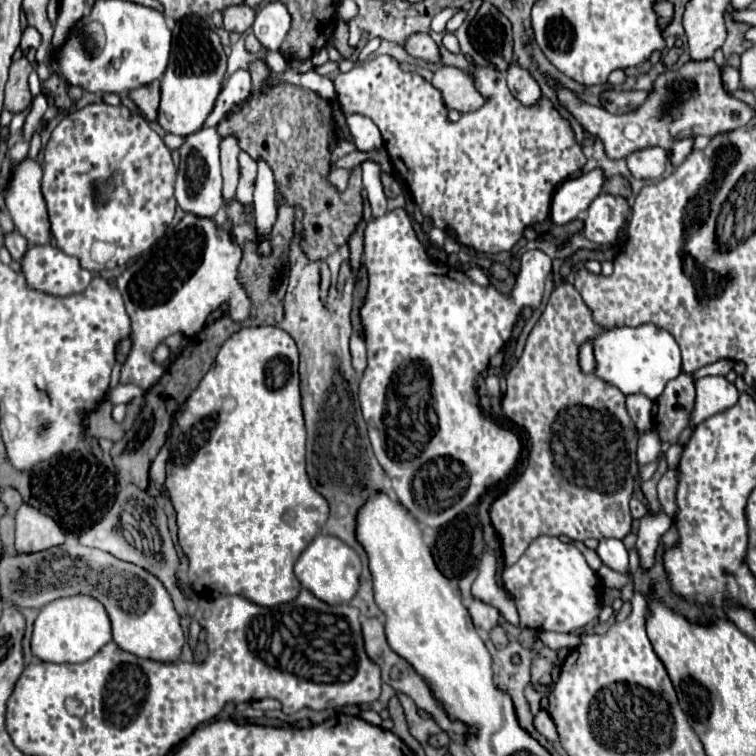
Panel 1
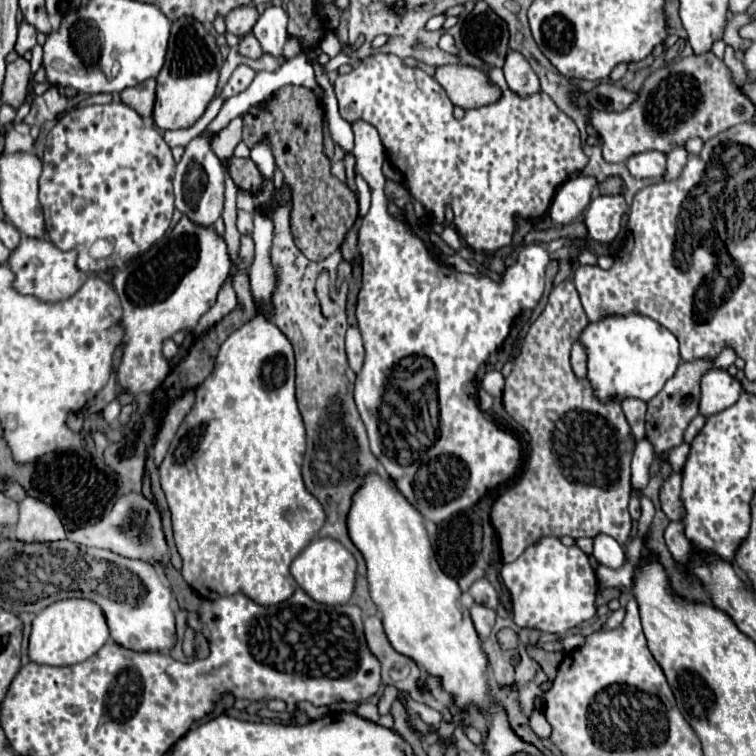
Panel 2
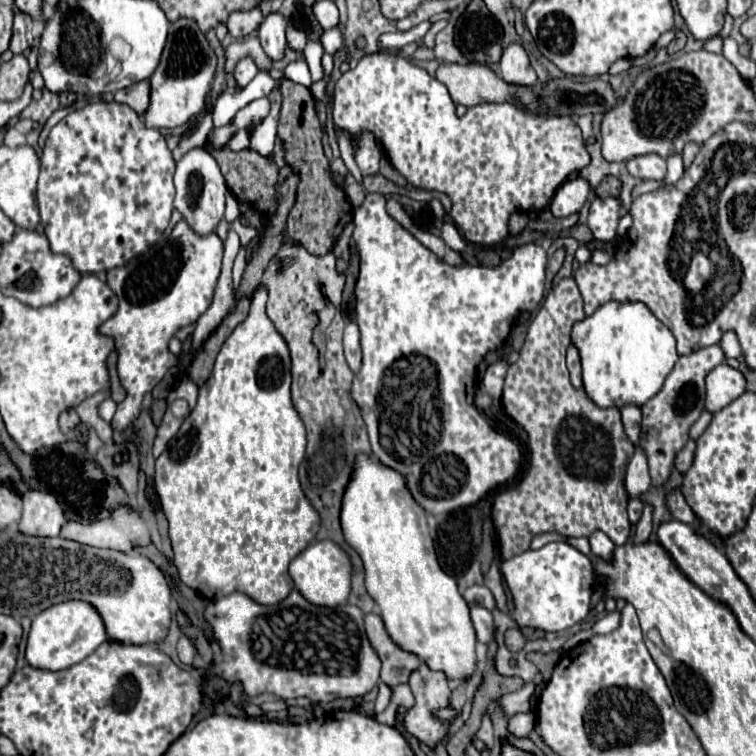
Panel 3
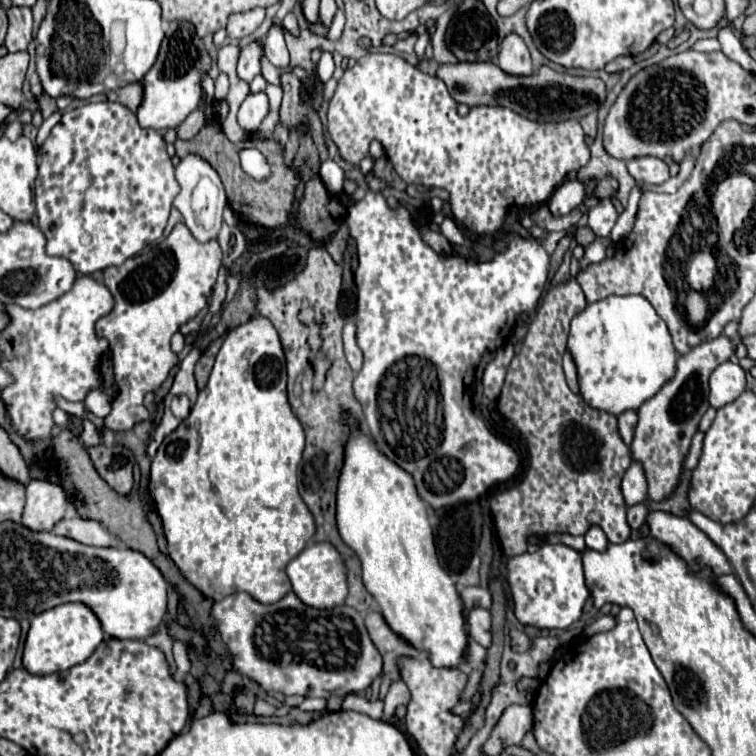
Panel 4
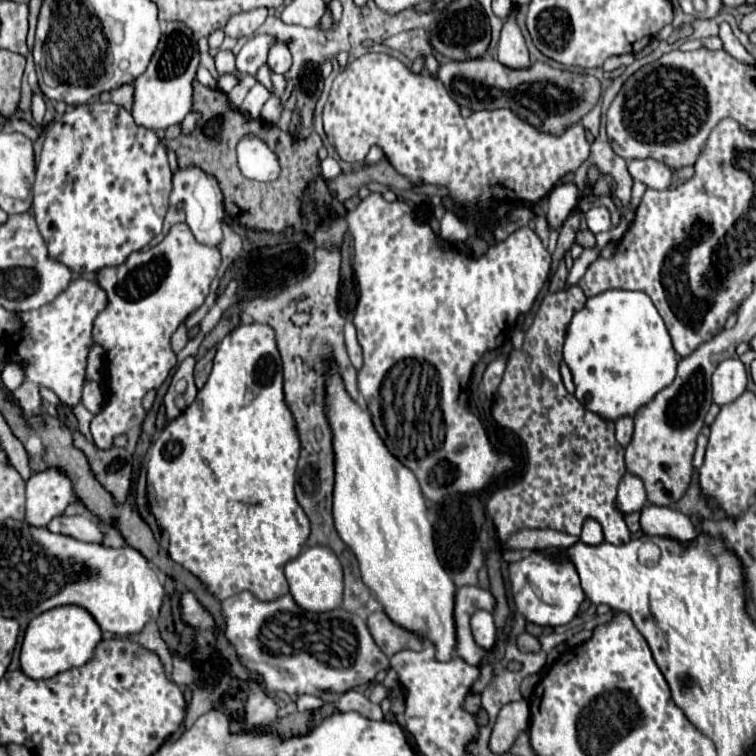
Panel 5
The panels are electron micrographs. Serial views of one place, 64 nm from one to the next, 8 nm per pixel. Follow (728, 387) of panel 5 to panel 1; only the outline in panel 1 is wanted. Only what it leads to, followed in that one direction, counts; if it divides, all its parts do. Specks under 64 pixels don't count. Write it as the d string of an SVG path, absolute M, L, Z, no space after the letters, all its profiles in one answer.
M706 376L696 382L696 406L692 412L692 426L698 426L706 418L724 412L738 400L738 390L724 376Z

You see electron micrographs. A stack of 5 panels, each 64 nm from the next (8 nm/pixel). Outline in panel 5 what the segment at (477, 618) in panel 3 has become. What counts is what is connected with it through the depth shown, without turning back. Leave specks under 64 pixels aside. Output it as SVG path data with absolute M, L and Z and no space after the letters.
M476 610L472 614L472 620L470 620L470 626L472 626L472 636L474 636L474 642L490 652L494 648L494 642L496 642L496 624L494 624L494 618L490 612L486 610Z

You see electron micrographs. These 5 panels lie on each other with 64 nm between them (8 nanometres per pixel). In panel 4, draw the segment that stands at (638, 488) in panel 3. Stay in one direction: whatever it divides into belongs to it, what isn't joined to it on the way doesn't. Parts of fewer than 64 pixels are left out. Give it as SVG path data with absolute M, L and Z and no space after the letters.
M638 462L630 464L630 468L626 470L626 474L622 478L622 496L624 496L626 506L644 504L648 498L646 490L648 490L648 484L646 484L646 476L644 476L642 466Z

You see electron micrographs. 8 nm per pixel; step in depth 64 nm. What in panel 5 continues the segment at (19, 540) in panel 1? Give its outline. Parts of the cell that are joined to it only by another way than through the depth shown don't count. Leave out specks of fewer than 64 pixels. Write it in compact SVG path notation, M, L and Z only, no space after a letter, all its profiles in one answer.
M46 468L44 472L36 472L30 476L30 480L26 482L26 522L32 526L46 526L54 516L64 514L66 506L74 500L74 490L72 490L72 482L70 478L58 470L58 468Z

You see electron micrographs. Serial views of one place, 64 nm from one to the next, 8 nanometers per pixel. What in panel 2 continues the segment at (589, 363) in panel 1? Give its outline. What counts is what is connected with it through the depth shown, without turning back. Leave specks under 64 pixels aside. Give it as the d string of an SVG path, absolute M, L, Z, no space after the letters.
M576 342L576 344L572 346L572 356L570 356L570 360L572 360L572 370L574 370L576 378L582 380L582 378L586 376L586 352L584 352L584 348L582 348L580 342Z

